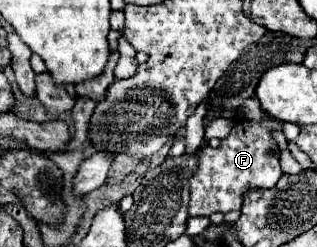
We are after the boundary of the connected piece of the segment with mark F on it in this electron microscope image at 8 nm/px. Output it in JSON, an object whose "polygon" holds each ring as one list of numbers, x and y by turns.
{"polygon":[[266,117,262,125,250,123,246,119,236,119,234,129,222,141,220,147,204,147,200,153,200,167,196,175,190,179,190,215,212,215,216,211,228,213,232,209,242,207,242,193,250,187,274,187,282,175,278,155,272,153,276,149,276,141,270,137,272,129,280,129,280,121]]}

